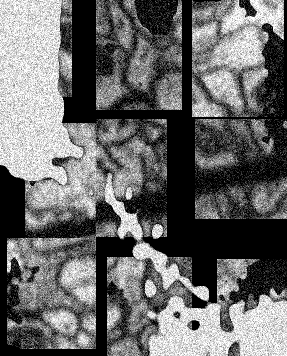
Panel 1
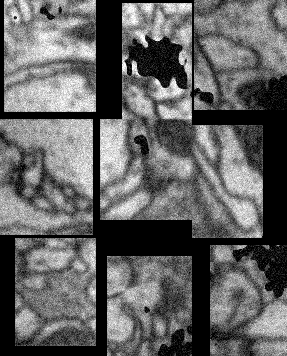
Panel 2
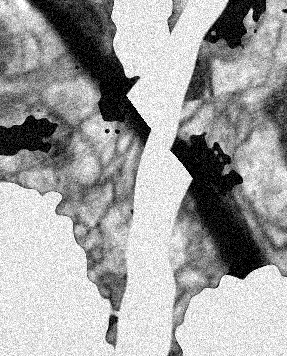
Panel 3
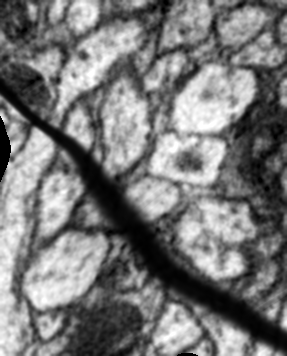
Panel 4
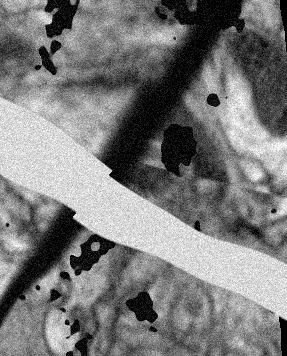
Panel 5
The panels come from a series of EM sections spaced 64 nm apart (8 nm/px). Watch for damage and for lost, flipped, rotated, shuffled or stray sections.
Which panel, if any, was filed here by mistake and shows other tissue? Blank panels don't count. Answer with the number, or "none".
4

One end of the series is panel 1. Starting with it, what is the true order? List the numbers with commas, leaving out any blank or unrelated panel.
1, 2, 5, 3

